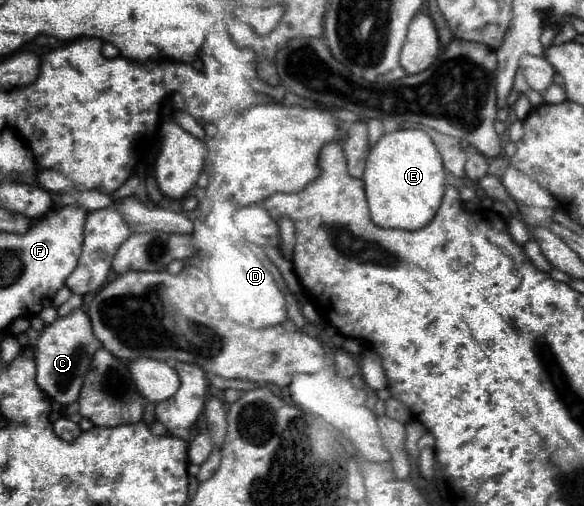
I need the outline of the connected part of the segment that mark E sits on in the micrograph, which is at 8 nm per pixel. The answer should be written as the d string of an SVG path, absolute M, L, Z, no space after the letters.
M400 129L382 135L380 141L370 149L362 177L372 223L384 229L404 231L426 227L440 209L444 179L442 157L422 129Z

